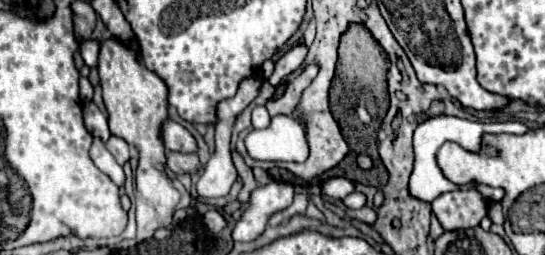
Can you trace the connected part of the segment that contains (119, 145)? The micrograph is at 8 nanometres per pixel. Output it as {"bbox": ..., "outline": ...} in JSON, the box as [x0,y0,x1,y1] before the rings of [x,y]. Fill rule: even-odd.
{"bbox":[106,136,128,164],"outline":[[[110,136],[110,140],[106,142],[106,148],[114,154],[114,158],[118,160],[118,164],[126,164],[128,162],[128,144],[122,138]]]}

